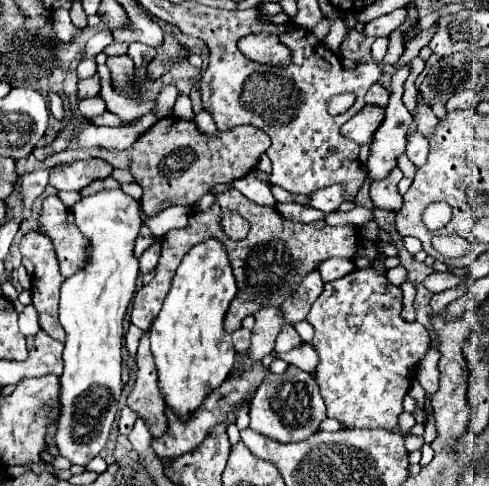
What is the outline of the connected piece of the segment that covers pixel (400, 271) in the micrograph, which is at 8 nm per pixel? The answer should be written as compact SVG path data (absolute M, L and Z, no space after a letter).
M399 265L399 267L395 267L395 269L389 269L389 271L387 271L387 279L389 279L393 285L401 287L401 285L407 281L407 271L405 271L405 267Z

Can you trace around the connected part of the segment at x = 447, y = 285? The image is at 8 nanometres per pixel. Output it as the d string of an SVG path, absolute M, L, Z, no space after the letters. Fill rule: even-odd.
M433 273L433 275L429 275L429 277L423 281L423 285L425 285L431 293L439 293L439 291L451 289L451 287L463 283L463 281L465 281L465 275L463 275L463 277L457 277L457 275L453 275L453 273Z

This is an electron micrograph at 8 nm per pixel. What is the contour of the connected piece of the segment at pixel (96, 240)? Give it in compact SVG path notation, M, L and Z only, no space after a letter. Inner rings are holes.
M113 189L113 191L101 191L97 195L91 197L83 197L81 201L77 201L71 209L75 213L75 223L79 227L79 231L83 233L83 237L89 241L87 245L87 265L77 271L75 275L67 277L61 285L61 305L59 305L59 321L67 333L65 339L65 351L63 351L63 363L65 363L65 371L61 375L61 399L63 399L63 411L57 423L57 435L55 435L55 443L61 451L63 457L67 457L71 463L75 465L87 465L107 443L109 437L109 429L111 423L117 415L117 403L121 397L121 347L123 347L123 317L125 311L131 303L131 299L135 297L137 291L137 275L139 275L139 261L135 257L135 239L139 237L139 231L143 227L143 211L141 211L141 201L133 199L131 195L123 193L121 189ZM95 391L103 391L105 393L105 403L107 409L101 411L101 415L97 417L95 427L91 429L89 435L75 439L73 435L73 427L79 417L79 399L87 397Z

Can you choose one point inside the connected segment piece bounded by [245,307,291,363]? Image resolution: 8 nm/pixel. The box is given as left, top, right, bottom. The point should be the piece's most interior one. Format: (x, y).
(268, 322)

